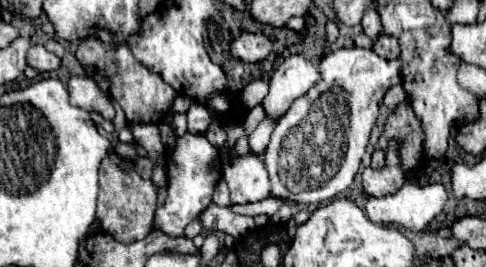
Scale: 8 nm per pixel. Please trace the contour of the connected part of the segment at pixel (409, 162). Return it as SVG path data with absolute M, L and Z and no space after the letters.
M402 102L394 114L388 118L388 124L384 126L384 134L380 136L374 149L384 150L388 146L390 138L398 138L402 142L402 166L406 170L414 170L424 156L424 128L420 128L420 118L412 112L412 106Z

